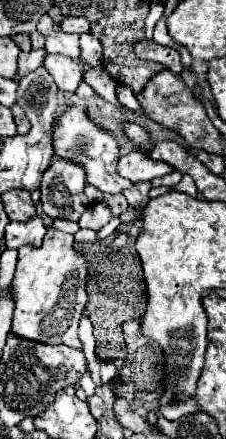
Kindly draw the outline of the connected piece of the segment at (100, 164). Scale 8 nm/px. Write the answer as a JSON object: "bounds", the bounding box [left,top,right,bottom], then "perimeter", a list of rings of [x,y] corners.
{"bounds":[54,106,134,194],"perimeter":[[[72,106],[62,118],[54,124],[54,154],[60,158],[70,158],[80,164],[84,164],[86,170],[86,182],[94,184],[98,190],[108,192],[108,194],[120,194],[126,188],[132,188],[134,182],[124,180],[116,172],[116,160],[120,158],[118,154],[118,144],[114,136],[106,130],[100,130],[96,124],[90,122],[82,106]]]}

